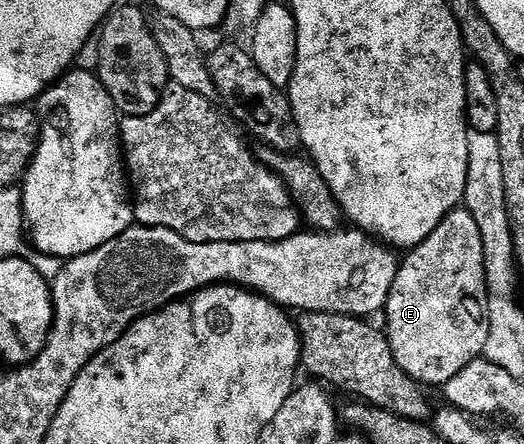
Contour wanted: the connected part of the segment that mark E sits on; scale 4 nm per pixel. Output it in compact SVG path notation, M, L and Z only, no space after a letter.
M459 207L407 257L384 310L384 332L396 363L409 377L426 387L443 387L485 351L489 323L484 239L476 219Z

